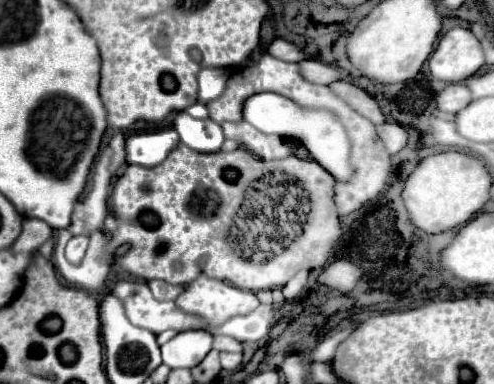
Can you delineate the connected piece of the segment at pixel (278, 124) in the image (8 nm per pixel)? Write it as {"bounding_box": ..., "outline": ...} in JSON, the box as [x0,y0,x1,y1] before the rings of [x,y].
{"bounding_box":[244,94,352,182],"outline":[[[254,94],[244,104],[244,120],[256,126],[264,134],[276,134],[286,140],[296,140],[304,144],[310,152],[310,158],[324,166],[336,180],[348,182],[352,178],[350,164],[350,138],[344,130],[344,124],[328,110],[304,108],[280,94]]]}

